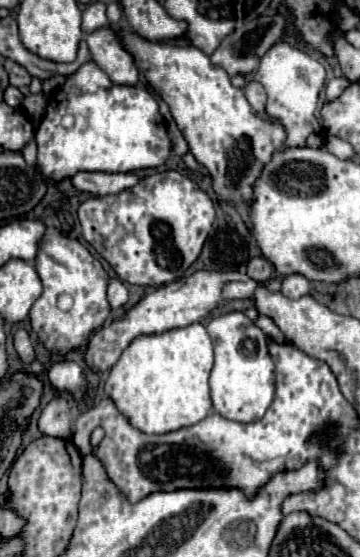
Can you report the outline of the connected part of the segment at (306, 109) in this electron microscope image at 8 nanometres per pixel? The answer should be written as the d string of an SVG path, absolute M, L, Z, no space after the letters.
M288 42L274 44L274 48L270 48L270 52L266 52L266 56L262 58L262 64L260 64L254 80L258 80L266 88L266 94L268 94L266 114L270 118L282 120L282 124L286 124L286 134L288 134L286 144L312 146L312 148L322 146L324 128L320 126L314 112L318 106L318 94L324 86L324 78L326 78L324 66L310 54L306 54L298 48L292 48Z

